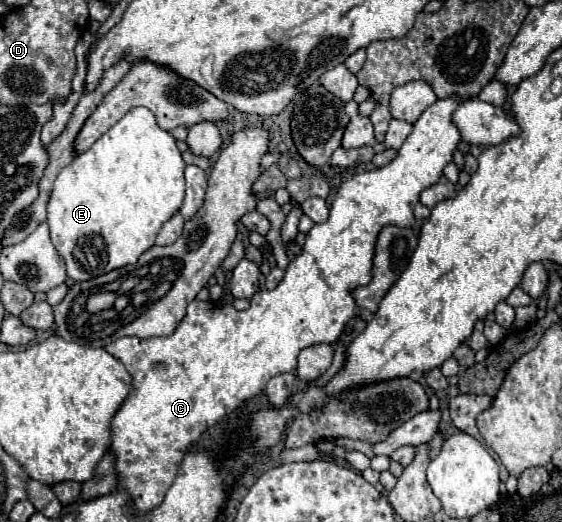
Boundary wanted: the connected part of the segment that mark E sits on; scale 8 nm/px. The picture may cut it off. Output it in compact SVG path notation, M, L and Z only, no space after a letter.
M145 107L131 109L103 137L99 137L85 153L77 155L55 179L47 205L47 225L57 253L67 265L67 275L79 283L113 269L137 263L139 255L153 247L163 223L179 211L185 195L183 179L185 161L175 139L157 127L155 117Z

